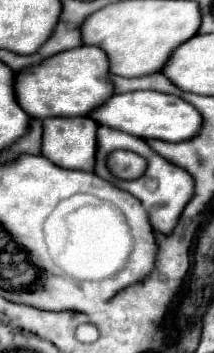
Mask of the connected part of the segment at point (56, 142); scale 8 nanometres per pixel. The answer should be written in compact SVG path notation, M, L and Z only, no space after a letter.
M53 117L43 121L43 155L65 169L95 169L97 123L91 117Z

